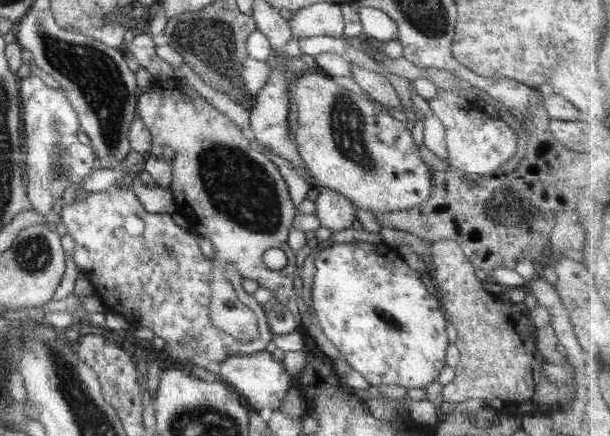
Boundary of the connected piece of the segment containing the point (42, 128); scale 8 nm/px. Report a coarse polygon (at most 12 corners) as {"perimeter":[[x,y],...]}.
{"perimeter":[[19,80],[26,193],[47,216],[98,167],[63,92]]}

